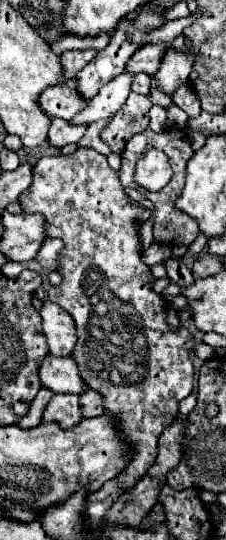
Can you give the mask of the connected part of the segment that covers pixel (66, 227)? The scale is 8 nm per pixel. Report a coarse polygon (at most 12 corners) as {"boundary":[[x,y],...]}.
{"boundary":[[92,148],[18,198],[64,240],[48,298],[136,454],[194,386],[188,328],[142,262],[142,206]]}

